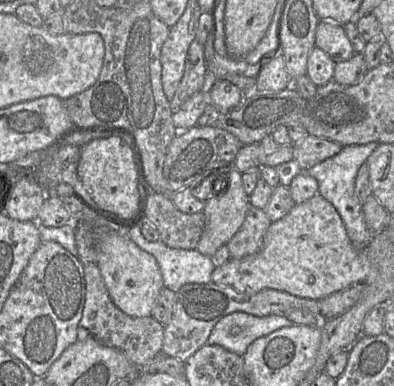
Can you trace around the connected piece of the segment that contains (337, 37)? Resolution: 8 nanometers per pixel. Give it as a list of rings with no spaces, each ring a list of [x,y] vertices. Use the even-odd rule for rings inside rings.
[[[320,20],[316,28],[315,46],[326,52],[335,63],[346,61],[355,54],[343,25]]]

